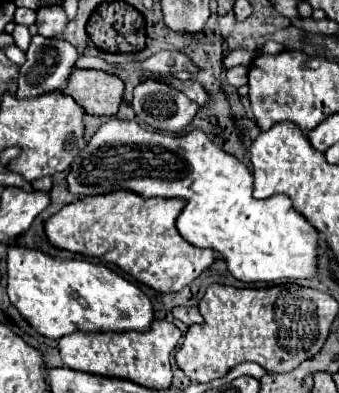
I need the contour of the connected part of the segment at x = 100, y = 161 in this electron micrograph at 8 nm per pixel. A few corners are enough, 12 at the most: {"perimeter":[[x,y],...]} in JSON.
{"perimeter":[[109,118],[75,198],[185,198],[179,234],[241,282],[317,274],[319,234],[203,130]]}

